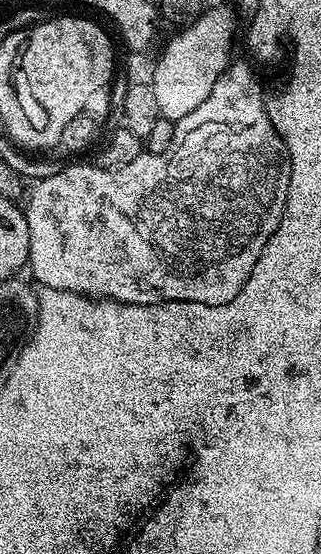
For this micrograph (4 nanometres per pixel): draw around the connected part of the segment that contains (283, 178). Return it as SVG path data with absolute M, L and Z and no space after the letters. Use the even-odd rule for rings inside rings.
M237 61L230 62L229 69L219 77L219 81L215 81L215 89L211 89L211 93L207 96L207 101L203 101L203 105L198 105L194 111L187 113L187 117L176 120L175 137L171 141L171 149L167 149L167 153L159 153L158 155L142 153L135 157L135 161L112 169L96 166L92 162L89 163L77 163L74 167L65 167L62 171L57 171L54 175L47 176L42 183L34 185L33 192L29 195L29 204L24 204L23 207L25 216L27 217L27 233L29 234L29 261L27 267L28 270L33 270L33 275L38 279L38 284L41 287L70 291L76 295L87 295L98 299L114 299L116 303L134 303L135 305L147 305L148 303L202 303L203 305L223 305L227 301L235 298L239 293L239 289L243 289L247 277L251 277L251 269L255 269L255 261L259 261L259 257L263 253L267 241L275 233L275 229L283 217L283 209L287 201L287 189L291 181L289 153L285 150L285 142L277 136L277 130L274 129L269 120L267 95L261 92L261 83L253 76L252 69L247 64L237 63Z

